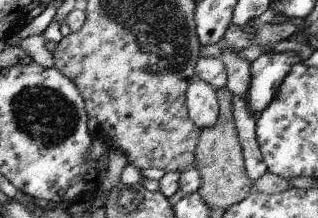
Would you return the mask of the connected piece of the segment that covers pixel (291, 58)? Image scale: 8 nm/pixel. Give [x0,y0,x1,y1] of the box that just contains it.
[246,52,301,115]

